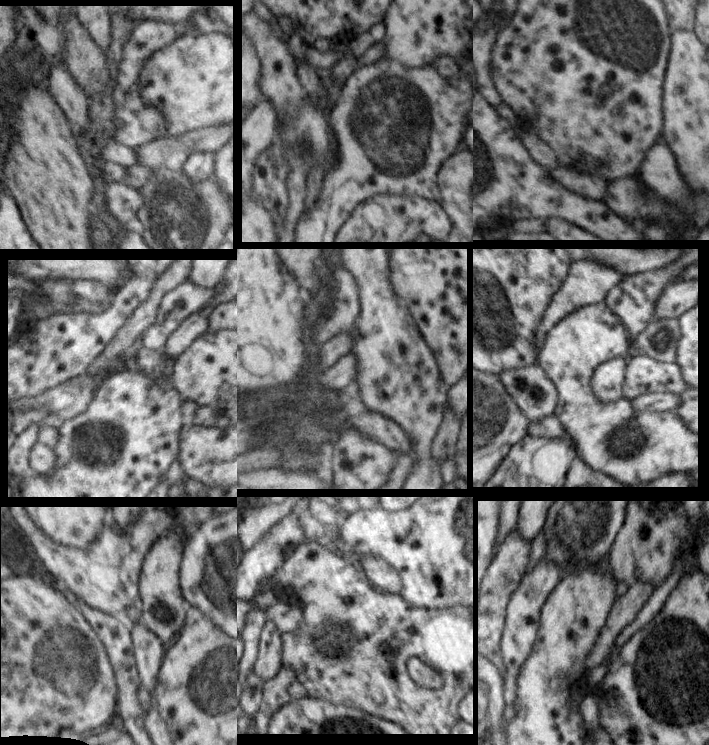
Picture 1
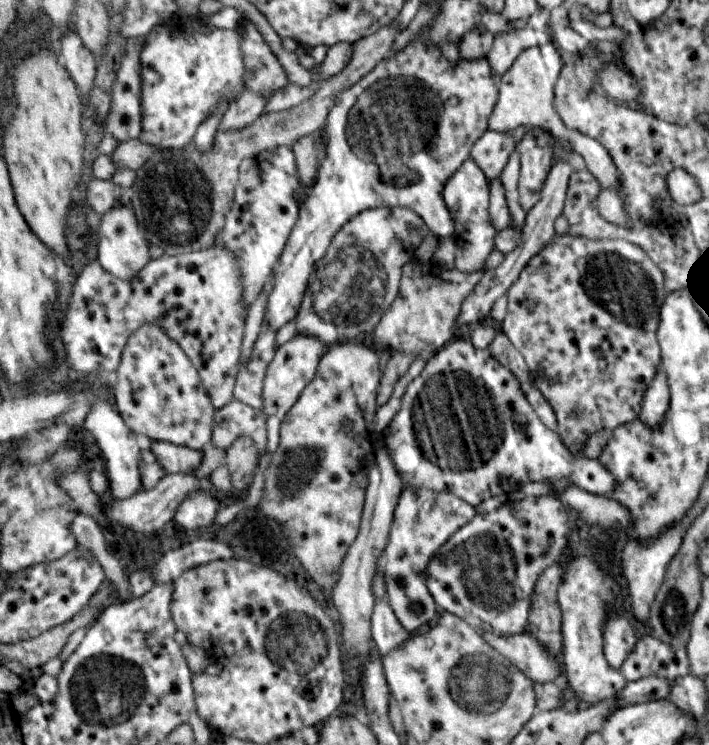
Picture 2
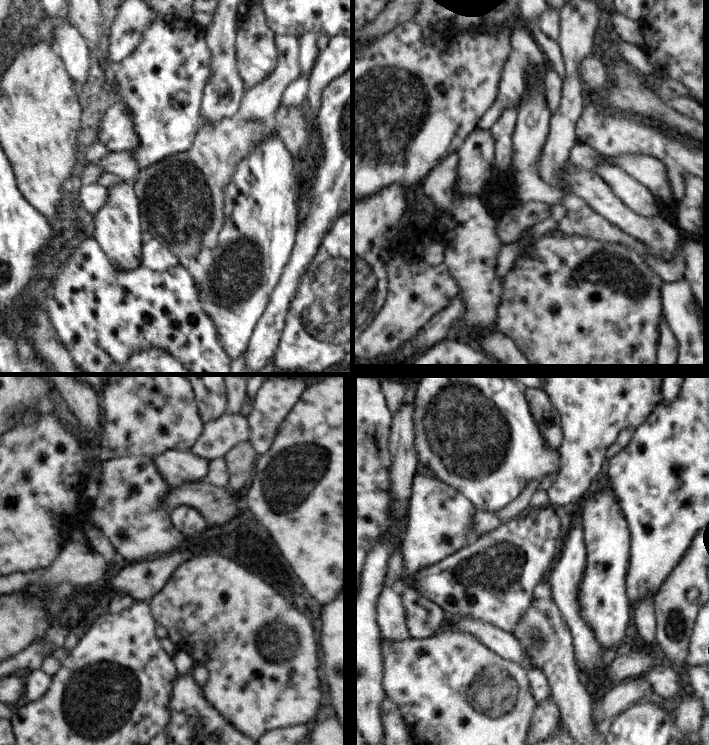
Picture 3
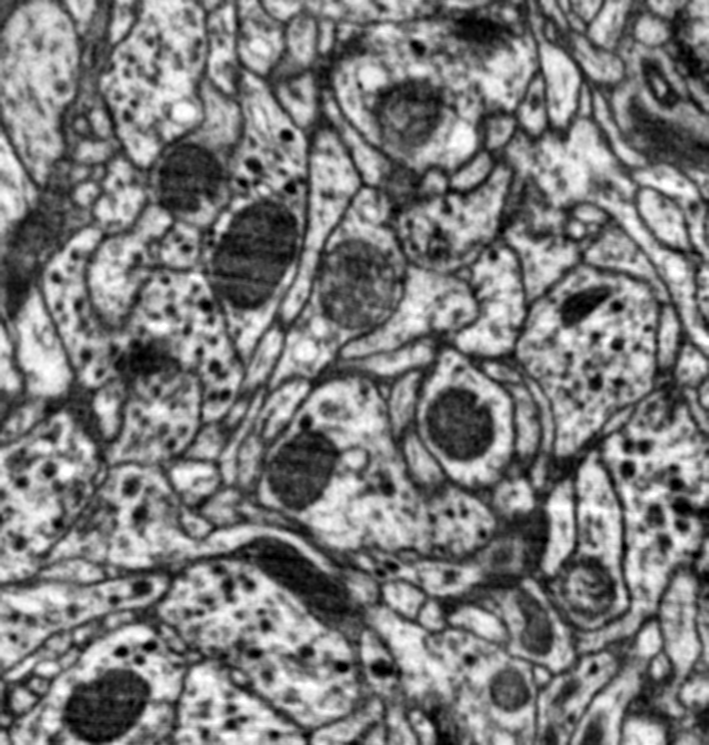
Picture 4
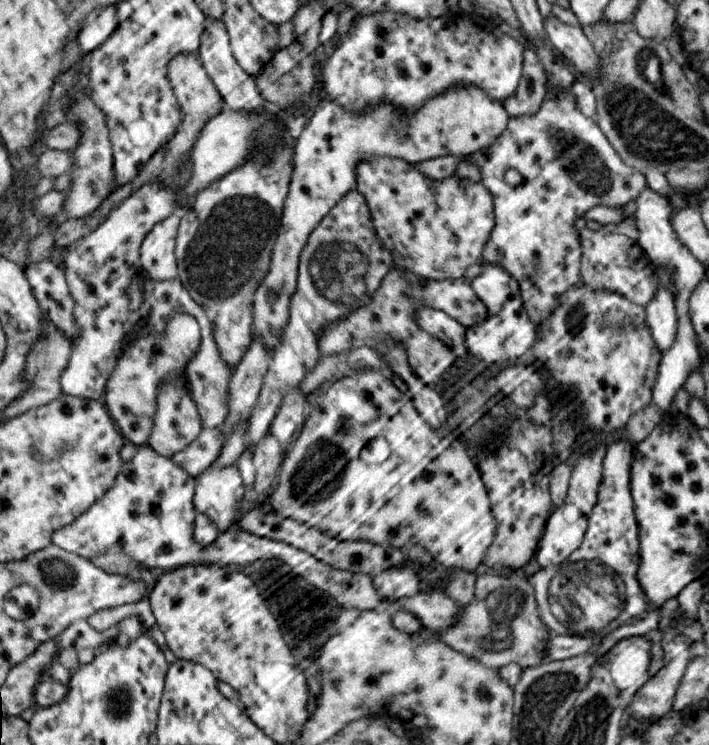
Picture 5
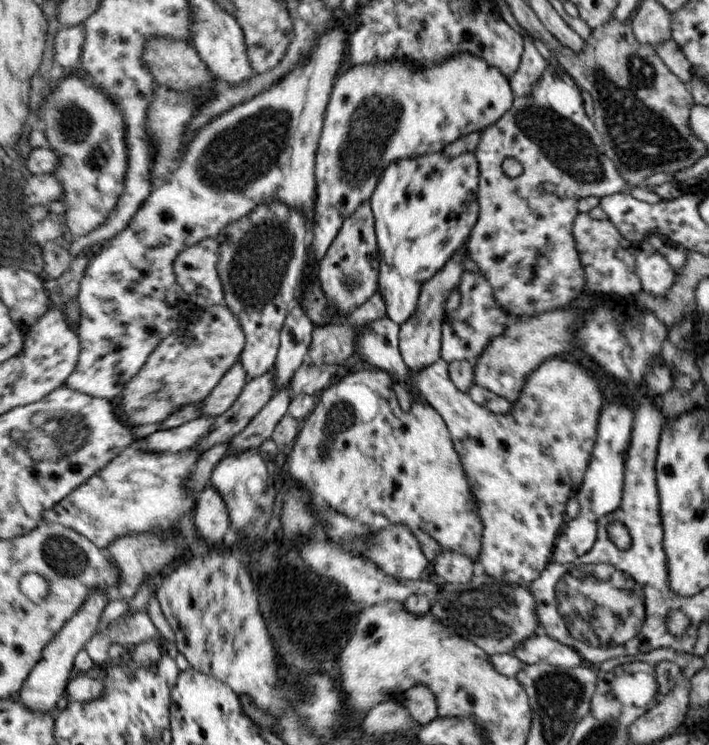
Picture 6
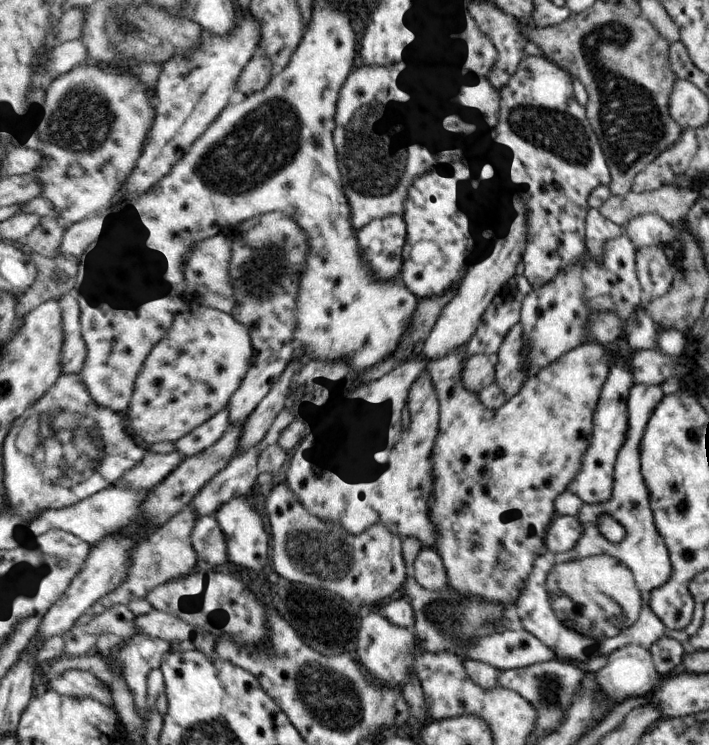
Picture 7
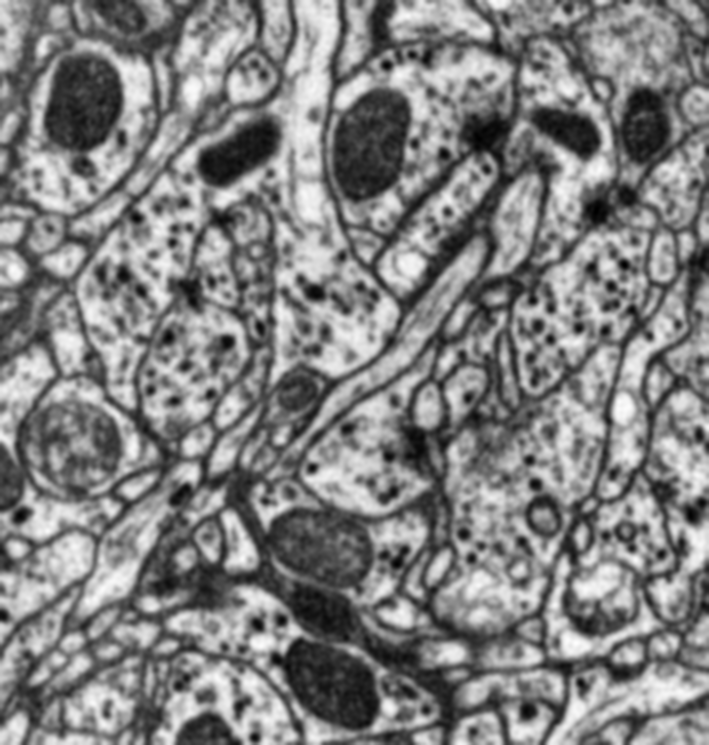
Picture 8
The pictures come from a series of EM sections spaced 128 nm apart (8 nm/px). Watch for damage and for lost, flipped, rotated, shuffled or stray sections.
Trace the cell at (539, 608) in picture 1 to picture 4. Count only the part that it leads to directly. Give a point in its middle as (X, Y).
(280, 407)

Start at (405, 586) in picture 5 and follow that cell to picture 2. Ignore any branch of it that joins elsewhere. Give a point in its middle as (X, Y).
(388, 632)

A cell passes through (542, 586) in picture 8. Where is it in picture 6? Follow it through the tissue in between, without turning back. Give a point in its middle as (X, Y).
(518, 467)

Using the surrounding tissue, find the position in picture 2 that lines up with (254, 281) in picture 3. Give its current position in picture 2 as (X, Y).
(260, 261)

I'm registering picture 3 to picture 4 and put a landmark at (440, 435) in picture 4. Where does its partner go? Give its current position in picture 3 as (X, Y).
(451, 441)

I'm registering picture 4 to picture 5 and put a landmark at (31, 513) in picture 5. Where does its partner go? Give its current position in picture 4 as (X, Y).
(13, 534)

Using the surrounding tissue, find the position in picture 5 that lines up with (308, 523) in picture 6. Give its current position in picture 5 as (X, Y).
(297, 545)

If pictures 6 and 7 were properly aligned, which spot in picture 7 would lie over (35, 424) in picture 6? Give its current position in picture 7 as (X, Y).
(41, 436)

